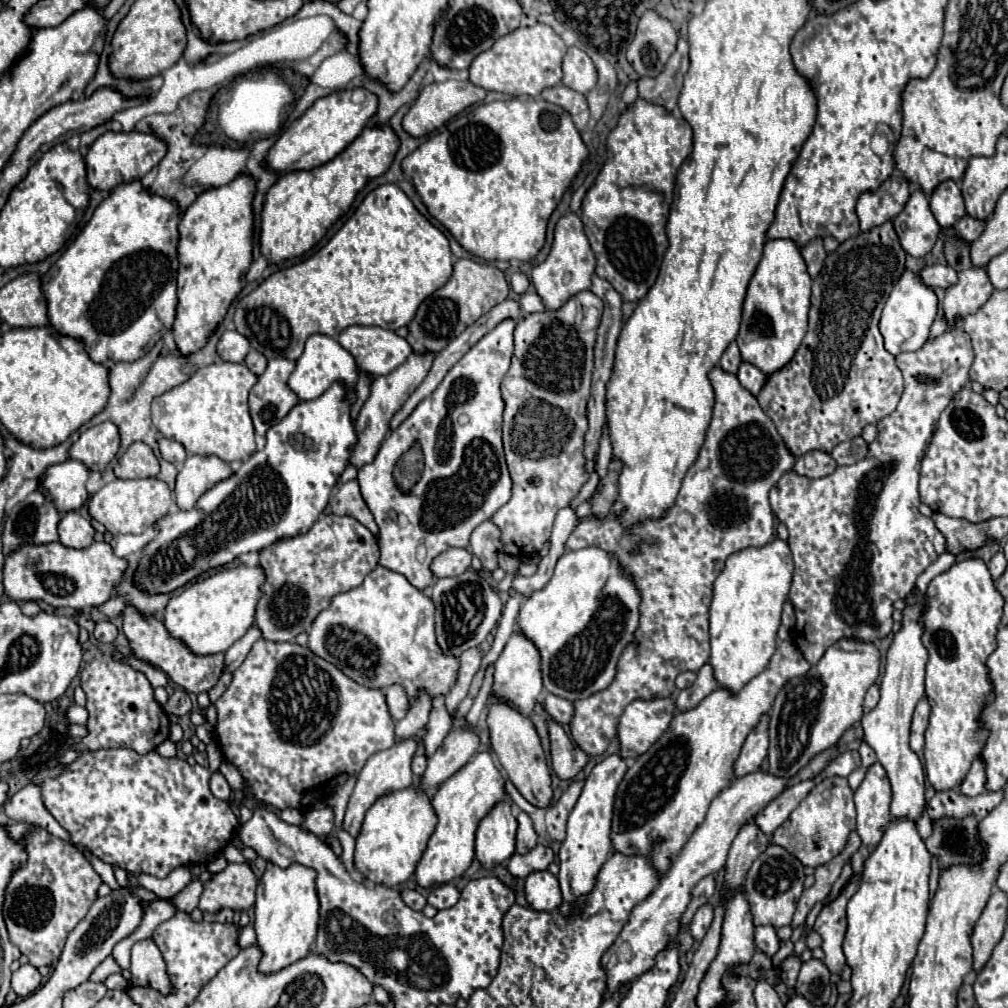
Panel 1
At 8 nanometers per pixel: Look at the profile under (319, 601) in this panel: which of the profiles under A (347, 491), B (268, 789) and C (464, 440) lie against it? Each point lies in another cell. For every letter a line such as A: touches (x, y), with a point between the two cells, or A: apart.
A: touches (355, 518)
B: touches (276, 641)
C: touches (379, 548)

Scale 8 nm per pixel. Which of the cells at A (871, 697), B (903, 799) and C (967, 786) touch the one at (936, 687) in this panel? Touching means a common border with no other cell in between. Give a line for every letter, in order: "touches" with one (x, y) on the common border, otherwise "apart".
A: apart
B: touches (923, 643)
C: touches (967, 772)

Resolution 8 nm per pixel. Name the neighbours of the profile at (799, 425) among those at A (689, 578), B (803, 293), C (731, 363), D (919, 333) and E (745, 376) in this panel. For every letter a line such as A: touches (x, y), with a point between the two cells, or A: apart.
A: touches (775, 426)
B: touches (804, 334)
C: apart
D: touches (880, 316)
E: touches (763, 385)

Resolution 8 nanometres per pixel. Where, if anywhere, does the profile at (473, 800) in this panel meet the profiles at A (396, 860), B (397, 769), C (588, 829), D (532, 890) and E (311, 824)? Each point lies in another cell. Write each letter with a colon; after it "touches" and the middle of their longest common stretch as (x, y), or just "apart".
A: touches (430, 834)
B: apart
C: apart
D: apart
E: apart

